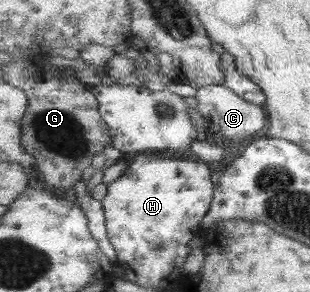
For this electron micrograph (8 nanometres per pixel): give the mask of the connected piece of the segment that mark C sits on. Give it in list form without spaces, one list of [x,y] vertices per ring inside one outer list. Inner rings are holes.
[[[207,85],[197,90],[195,94],[199,113],[210,123],[212,130],[217,132],[227,143],[242,141],[266,127],[266,113],[262,106],[254,105],[234,93],[230,87],[222,85]]]

